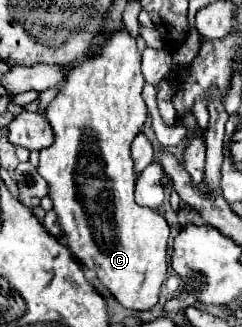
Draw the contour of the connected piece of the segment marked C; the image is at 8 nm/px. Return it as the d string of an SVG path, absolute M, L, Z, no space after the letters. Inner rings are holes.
M126 30L114 32L96 56L76 64L68 72L66 84L48 104L46 118L54 130L54 144L40 150L38 164L38 174L48 182L48 196L58 214L68 248L86 268L94 268L98 280L124 308L130 310L150 310L158 302L158 292L168 272L166 250L170 226L158 212L134 202L136 174L130 146L148 116L142 100L142 86L144 76L140 70L140 54L136 52L136 40Z

